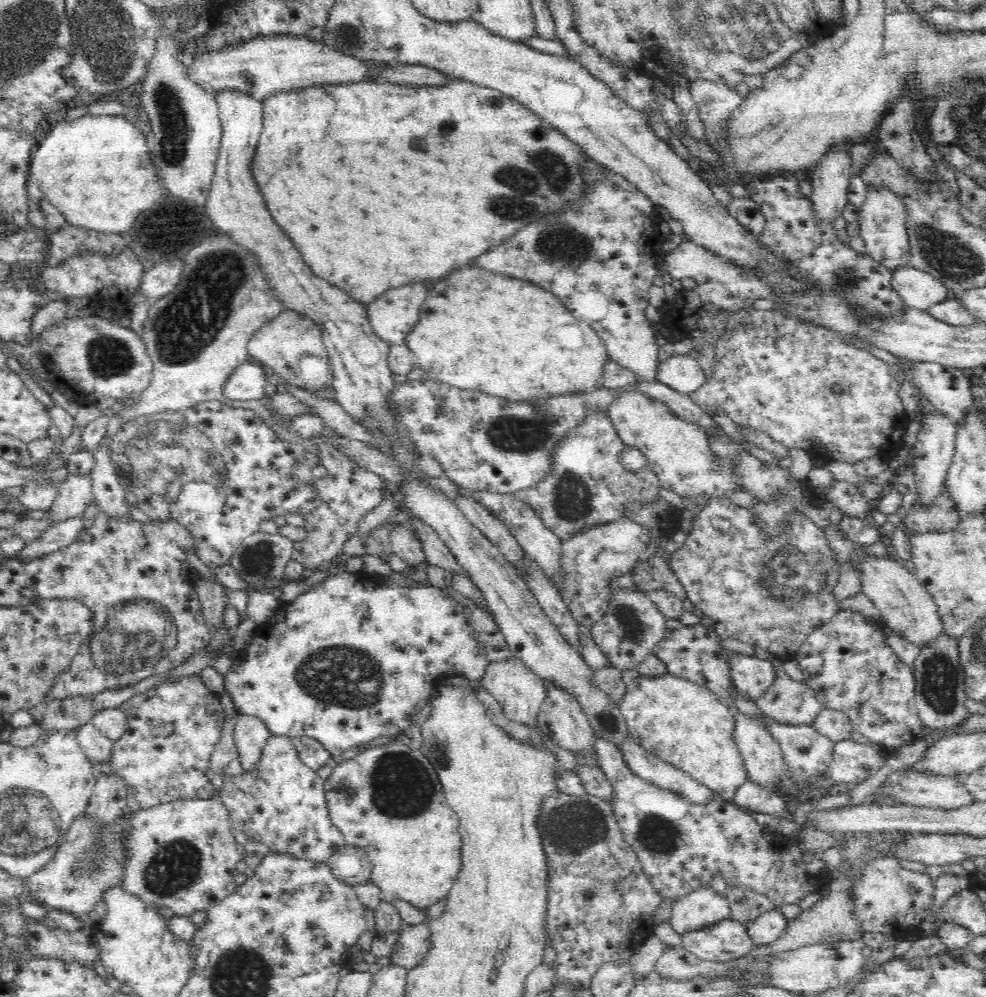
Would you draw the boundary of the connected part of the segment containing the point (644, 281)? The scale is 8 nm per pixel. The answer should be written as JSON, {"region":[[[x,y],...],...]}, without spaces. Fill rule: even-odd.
{"region":[[[592,159],[588,166],[596,166],[598,172],[605,172],[606,180],[598,184],[598,196],[590,195],[582,198],[582,204],[568,206],[560,214],[545,215],[538,222],[524,226],[522,230],[510,236],[508,244],[500,244],[500,248],[492,248],[480,256],[474,266],[493,274],[502,274],[508,278],[528,280],[560,298],[560,302],[576,316],[576,319],[591,324],[592,328],[605,341],[608,354],[614,362],[633,372],[636,381],[656,382],[658,379],[658,349],[654,343],[654,332],[645,317],[648,308],[648,289],[652,286],[652,278],[660,273],[658,263],[653,256],[658,255],[662,237],[654,226],[652,216],[655,205],[635,184],[626,180],[616,172],[602,168]]]}

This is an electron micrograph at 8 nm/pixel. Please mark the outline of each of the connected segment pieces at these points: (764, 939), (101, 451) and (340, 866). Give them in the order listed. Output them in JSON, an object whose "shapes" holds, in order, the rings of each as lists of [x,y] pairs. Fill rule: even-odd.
{"shapes":[[[[770,908],[758,917],[752,918],[746,928],[755,945],[768,944],[779,939],[786,930],[788,921],[778,908]]],[[[103,434],[98,450],[93,454],[95,463],[90,474],[93,500],[100,513],[122,523],[132,523],[130,505],[126,498],[126,488],[117,477],[114,461],[110,456],[110,436]]],[[[343,845],[328,860],[336,879],[348,884],[364,884],[371,880],[372,865],[361,848]]]]}

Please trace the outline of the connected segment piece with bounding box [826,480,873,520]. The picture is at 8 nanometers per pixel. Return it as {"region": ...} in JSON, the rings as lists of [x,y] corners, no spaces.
{"region":[[[836,480],[836,484],[826,492],[826,499],[840,508],[844,516],[870,520],[869,513],[873,507],[861,497],[852,482]]]}

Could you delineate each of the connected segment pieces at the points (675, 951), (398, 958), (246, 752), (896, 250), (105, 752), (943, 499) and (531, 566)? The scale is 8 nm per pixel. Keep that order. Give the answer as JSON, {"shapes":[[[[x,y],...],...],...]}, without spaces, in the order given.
{"shapes":[[[[663,944],[662,954],[656,959],[654,970],[660,976],[672,980],[686,980],[688,977],[704,975],[736,975],[729,963],[700,960],[694,953],[686,950],[684,945],[667,946]]],[[[429,923],[407,925],[399,933],[398,942],[390,956],[392,963],[414,968],[420,965],[431,947],[431,932]]],[[[248,714],[236,716],[233,739],[245,772],[253,772],[253,764],[259,759],[261,748],[270,735],[270,729],[262,719]]],[[[869,187],[864,202],[857,208],[860,236],[864,240],[864,253],[890,272],[896,268],[910,267],[911,252],[908,238],[908,209],[904,199],[890,187]]],[[[88,722],[76,728],[75,737],[79,747],[94,766],[110,764],[112,760],[113,740],[104,736],[100,730]]],[[[944,490],[928,509],[920,507],[916,501],[913,509],[904,518],[904,523],[909,530],[920,534],[928,531],[953,534],[959,520],[960,515],[956,511],[956,506],[953,506],[953,502],[948,498],[947,490]]],[[[527,558],[525,573],[528,573],[529,580],[526,583],[532,590],[536,600],[541,604],[543,611],[547,617],[555,624],[562,636],[566,637],[570,643],[580,652],[578,630],[579,624],[574,620],[573,614],[570,612],[568,605],[562,600],[558,588],[552,585],[536,566],[536,563]]]]}

